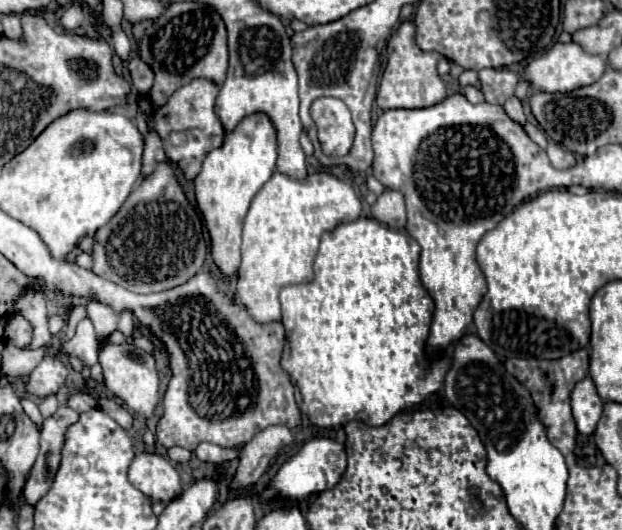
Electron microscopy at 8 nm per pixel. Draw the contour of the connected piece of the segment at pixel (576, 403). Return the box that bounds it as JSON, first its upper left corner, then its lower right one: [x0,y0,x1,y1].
[571,377,603,435]

